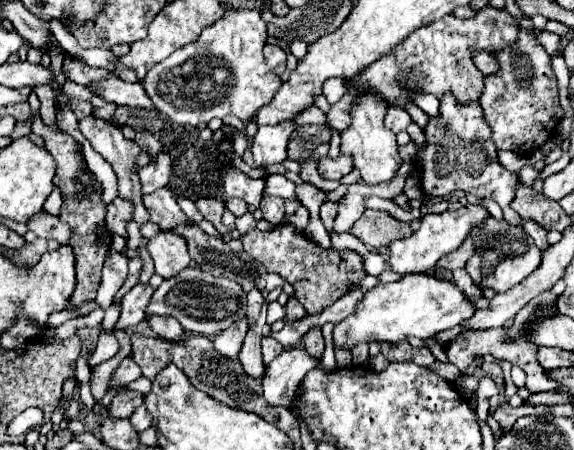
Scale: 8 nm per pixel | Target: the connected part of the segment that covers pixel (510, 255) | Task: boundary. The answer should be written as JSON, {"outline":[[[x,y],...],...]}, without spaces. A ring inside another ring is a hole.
{"outline":[[[489,216],[487,224],[481,224],[475,228],[475,232],[471,232],[471,238],[477,242],[477,248],[475,256],[467,260],[465,270],[477,286],[487,286],[495,292],[507,292],[541,264],[541,252],[535,248],[531,236],[527,236],[521,226],[511,226],[507,220],[495,220]]]}

